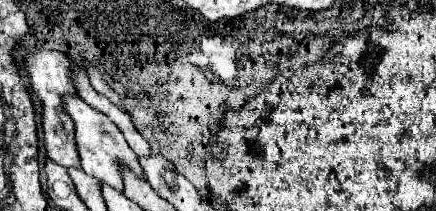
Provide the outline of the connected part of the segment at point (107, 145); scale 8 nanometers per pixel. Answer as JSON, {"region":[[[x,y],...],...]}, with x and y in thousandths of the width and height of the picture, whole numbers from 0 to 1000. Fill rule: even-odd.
{"region":[[[142,455],[147,483],[147,521],[161,540],[161,559],[170,569],[170,616],[174,616],[174,711],[183,739],[183,787],[193,815],[202,815],[206,834],[252,872],[257,891],[280,910],[280,853],[275,853],[275,815],[271,787],[284,777],[294,796],[303,796],[317,834],[330,844],[330,815],[317,777],[312,730],[303,720],[303,701],[294,692],[294,673],[284,664],[280,626],[248,569],[248,550],[239,550],[234,531],[216,521],[211,502],[202,502],[188,464],[179,455]]]}

